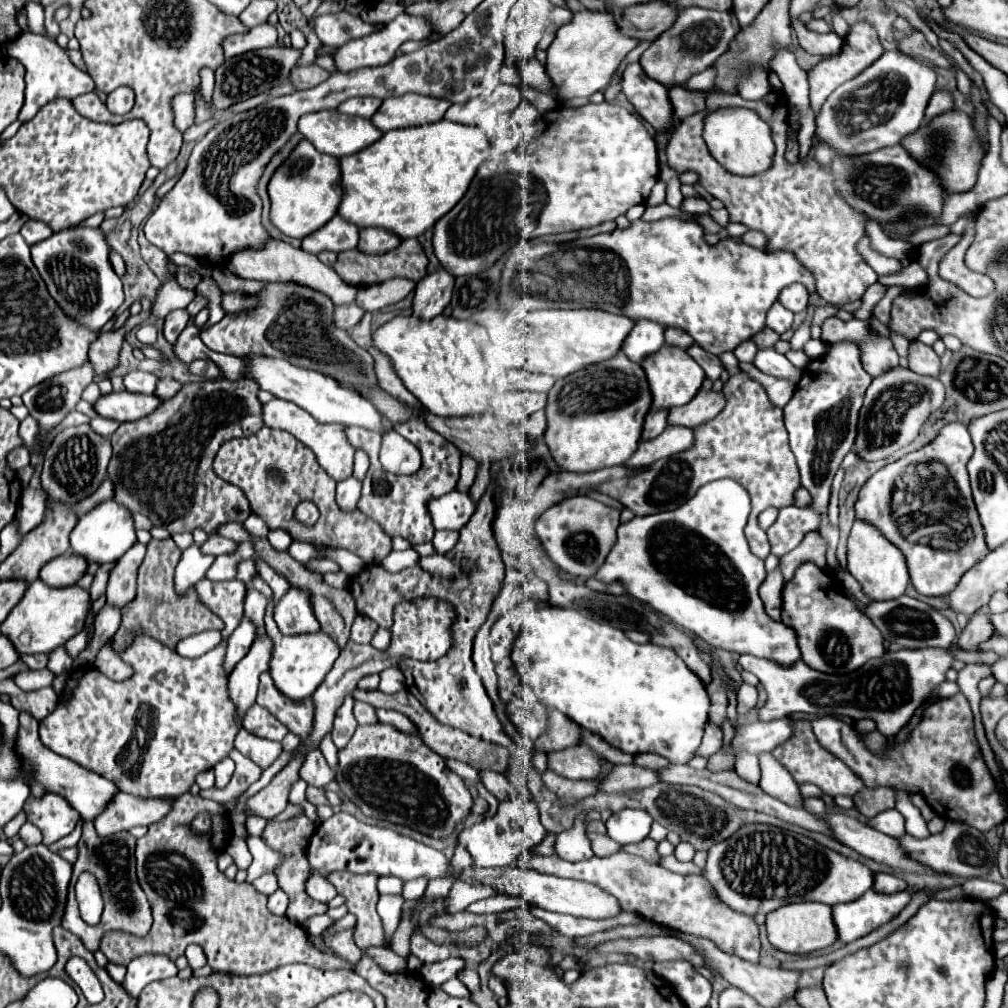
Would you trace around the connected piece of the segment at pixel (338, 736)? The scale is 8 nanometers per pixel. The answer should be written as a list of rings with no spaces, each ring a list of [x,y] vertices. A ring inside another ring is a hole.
[[[347,696],[347,700],[343,702],[343,706],[339,708],[339,712],[335,716],[335,726],[333,726],[333,732],[331,732],[333,744],[337,748],[343,748],[351,740],[357,726],[359,724],[357,724],[357,720],[353,716],[353,698]]]

